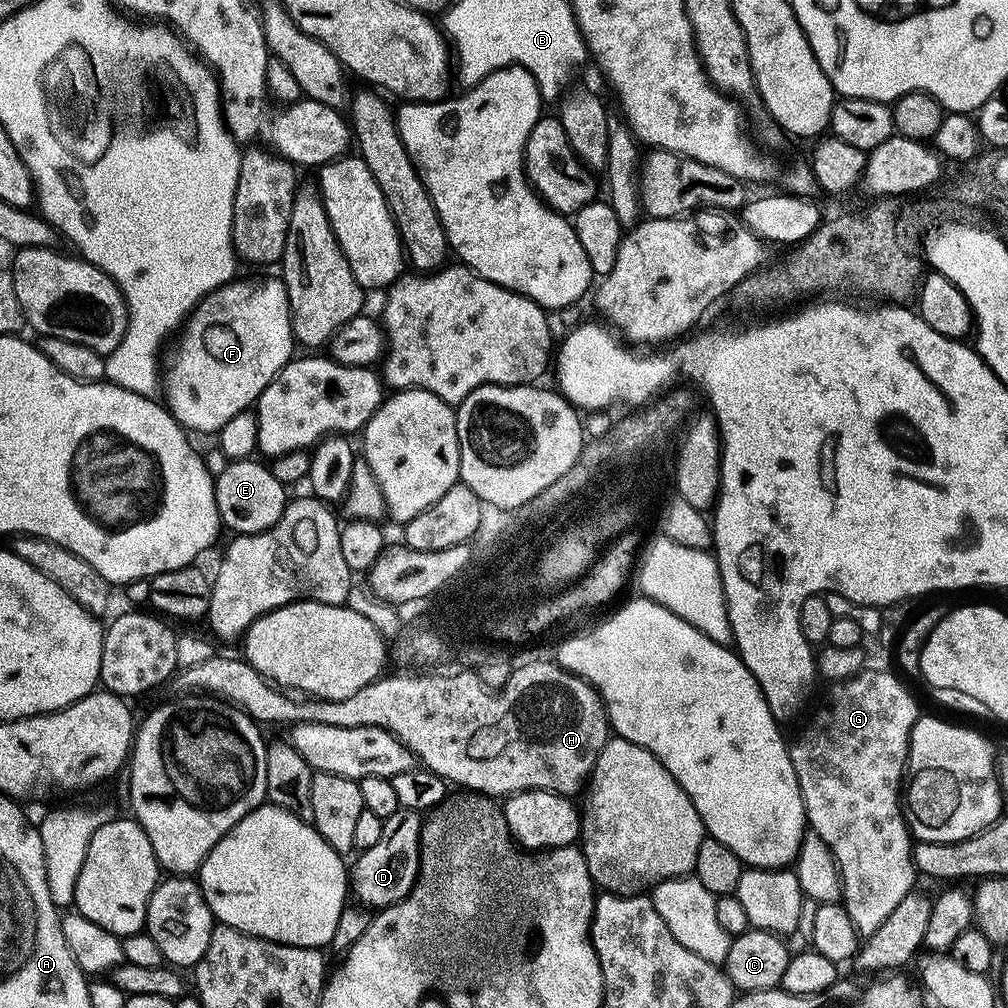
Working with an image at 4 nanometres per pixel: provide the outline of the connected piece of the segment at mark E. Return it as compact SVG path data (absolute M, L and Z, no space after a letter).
M255 459L231 461L215 477L216 501L223 527L236 536L257 536L276 528L290 503L289 489L272 473L271 467L255 464Z

